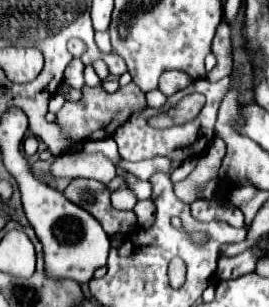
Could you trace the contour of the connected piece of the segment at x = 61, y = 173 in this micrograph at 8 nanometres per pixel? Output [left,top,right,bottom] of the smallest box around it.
[51,151,117,183]

